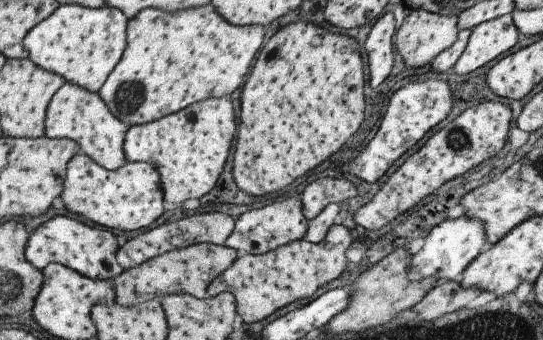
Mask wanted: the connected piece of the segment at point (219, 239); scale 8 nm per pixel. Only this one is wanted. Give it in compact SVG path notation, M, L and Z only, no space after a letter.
M196 213L194 216L185 216L180 221L166 222L160 227L154 227L146 233L140 233L138 237L128 240L122 247L119 247L117 261L122 269L126 270L136 265L142 265L142 263L146 263L158 255L169 253L171 250L186 248L201 242L224 246L228 237L233 233L234 227L234 219L224 213Z

